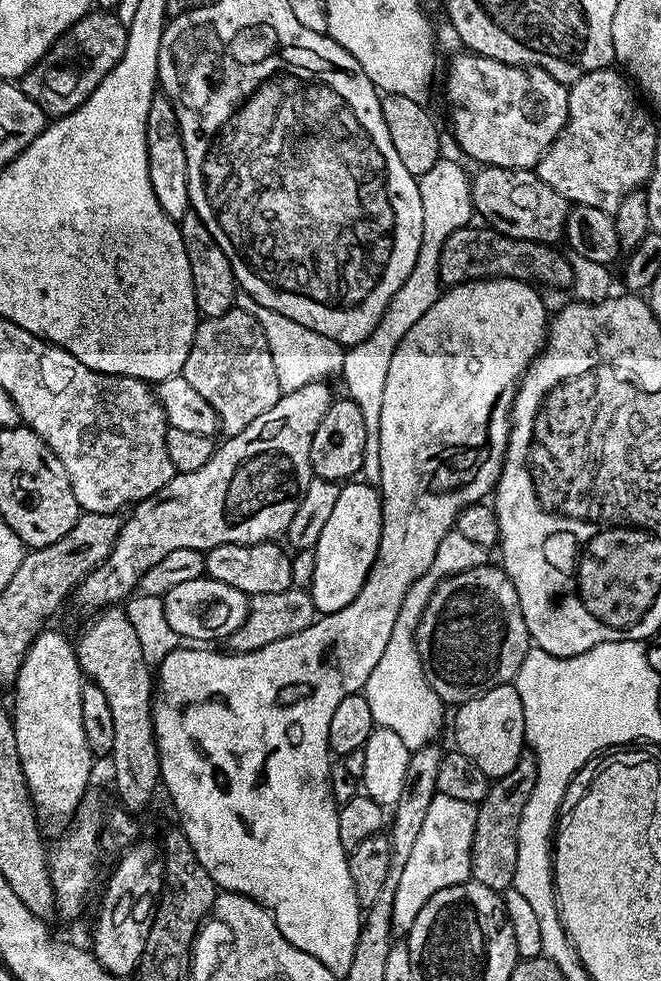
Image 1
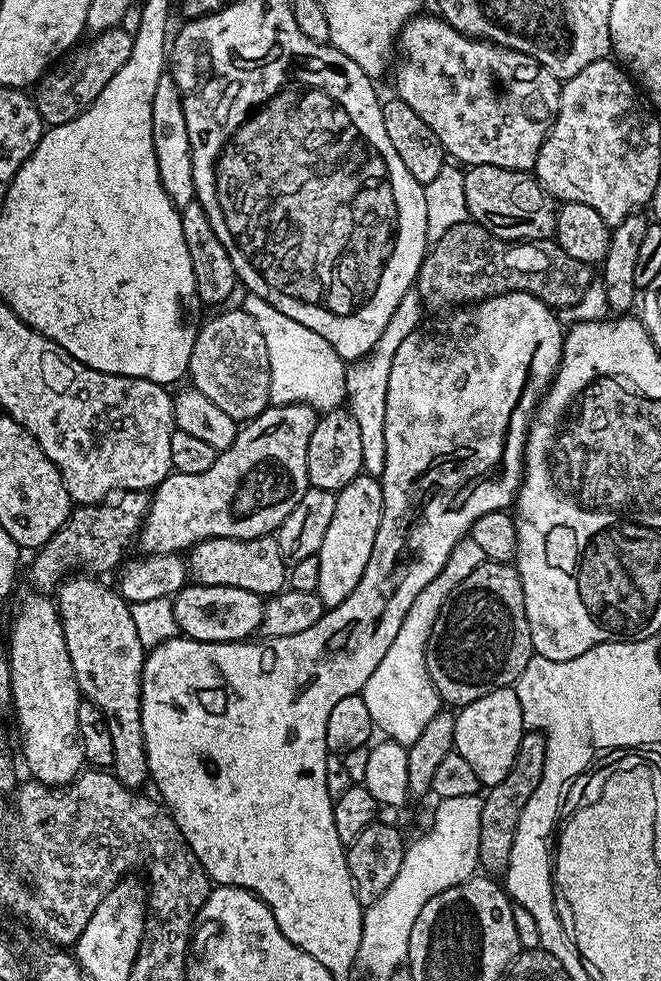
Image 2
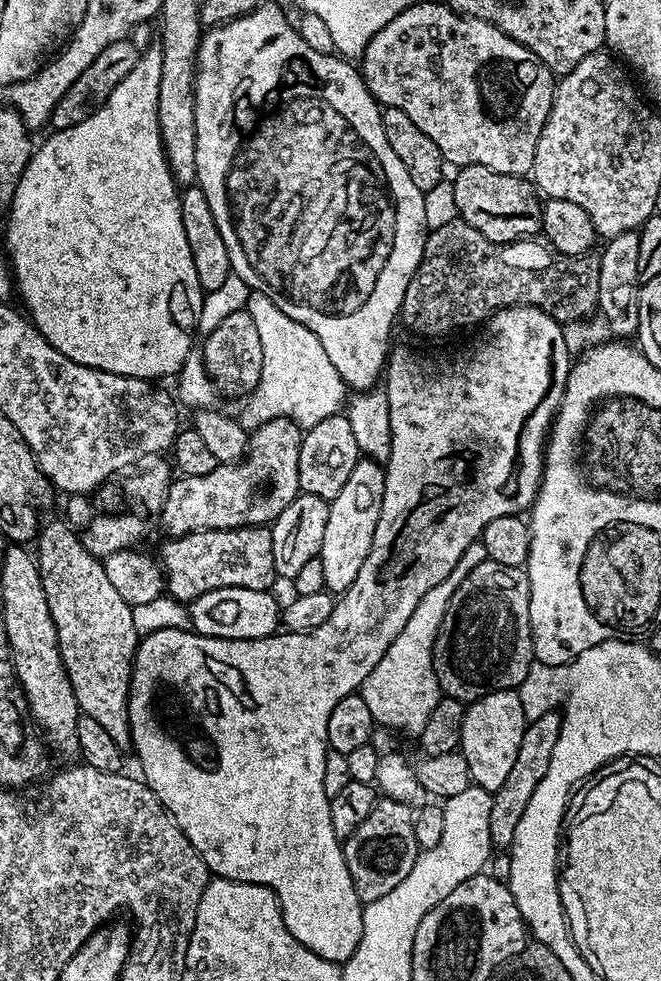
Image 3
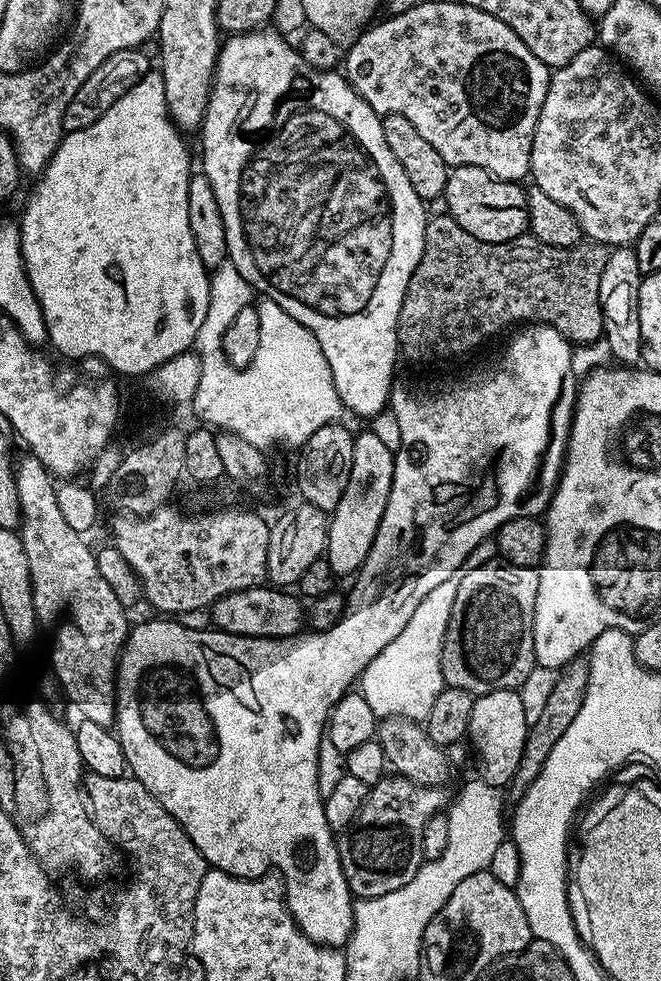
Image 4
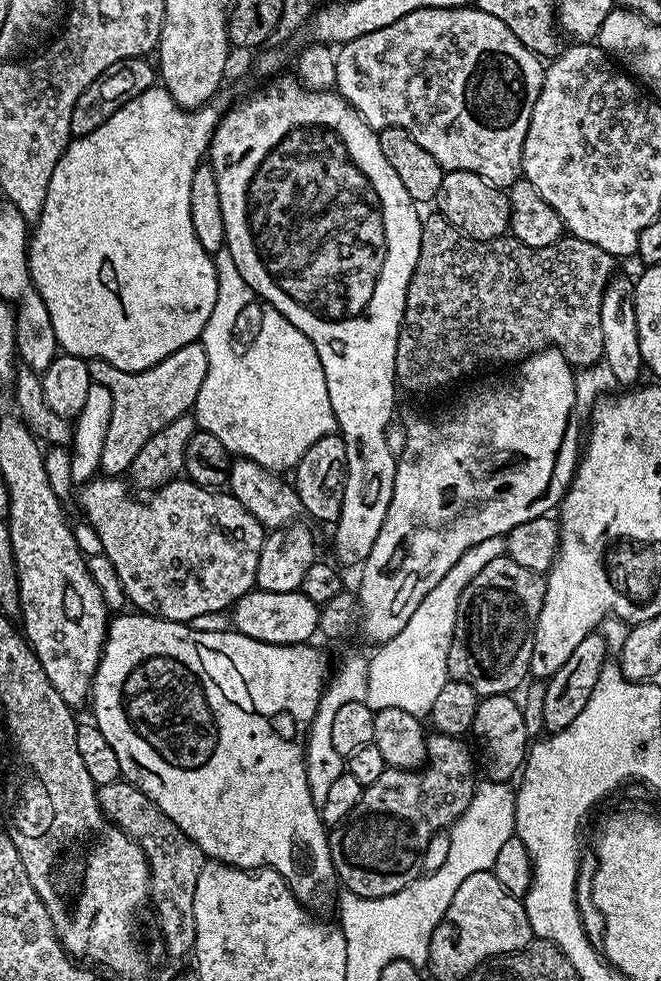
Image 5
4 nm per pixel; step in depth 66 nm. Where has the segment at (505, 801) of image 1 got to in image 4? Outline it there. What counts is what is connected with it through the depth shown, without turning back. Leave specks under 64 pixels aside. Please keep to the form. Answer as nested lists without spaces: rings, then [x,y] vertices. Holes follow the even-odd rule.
[[[577,658],[571,660],[563,668],[559,669],[558,675],[552,681],[550,698],[546,698],[546,702],[542,706],[542,714],[538,714],[538,718],[529,723],[526,746],[522,750],[522,762],[518,762],[518,770],[514,770],[514,778],[510,785],[513,801],[518,802],[524,797],[525,790],[532,785],[534,778],[538,778],[546,758],[550,758],[550,750],[554,750],[558,738],[562,738],[562,734],[566,734],[566,730],[570,726],[570,722],[574,722],[578,710],[582,710],[582,698],[586,694],[587,685],[587,659]]]

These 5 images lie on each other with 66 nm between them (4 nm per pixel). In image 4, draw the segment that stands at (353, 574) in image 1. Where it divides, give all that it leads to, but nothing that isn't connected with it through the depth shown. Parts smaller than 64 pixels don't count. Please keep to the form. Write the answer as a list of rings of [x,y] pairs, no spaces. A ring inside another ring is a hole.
[[[357,435],[354,439],[354,462],[350,470],[350,478],[346,482],[346,490],[338,502],[338,506],[331,512],[328,522],[328,547],[326,549],[326,559],[336,572],[337,577],[351,577],[359,573],[360,567],[366,562],[370,554],[370,546],[378,534],[378,526],[384,517],[386,510],[386,498],[390,498],[390,486],[392,485],[392,475],[394,474],[394,452],[386,448],[386,445],[374,435]]]

